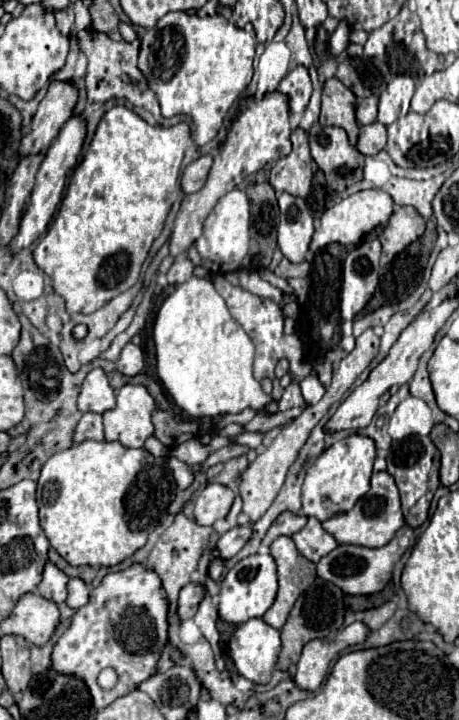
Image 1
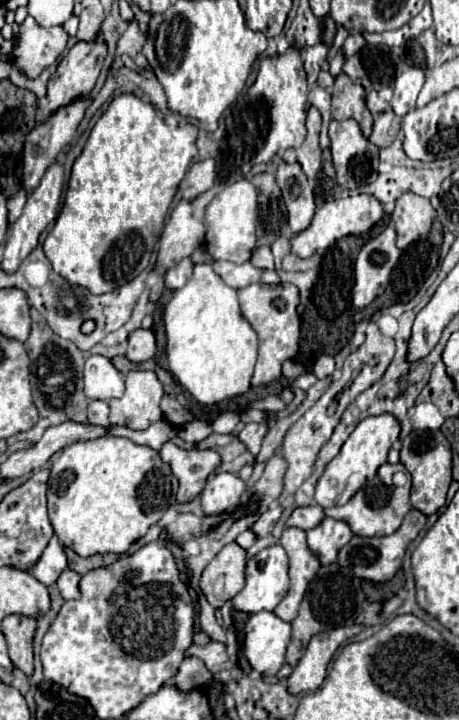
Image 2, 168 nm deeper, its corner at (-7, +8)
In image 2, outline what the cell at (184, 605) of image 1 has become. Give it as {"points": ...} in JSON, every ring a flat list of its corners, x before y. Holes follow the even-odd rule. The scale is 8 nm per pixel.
{"points":[[232,542,224,546,206,566,200,578,200,588,214,608,222,608,224,602,232,600,244,588,246,560,246,550]]}

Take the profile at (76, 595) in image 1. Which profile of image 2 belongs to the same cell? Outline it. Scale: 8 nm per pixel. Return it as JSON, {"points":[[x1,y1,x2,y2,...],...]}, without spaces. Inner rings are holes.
{"points":[[64,570,58,578,58,590,60,590,60,596,64,600,74,600,76,596,80,596,80,590,78,590,78,582,80,582,80,574,74,572,74,570]]}

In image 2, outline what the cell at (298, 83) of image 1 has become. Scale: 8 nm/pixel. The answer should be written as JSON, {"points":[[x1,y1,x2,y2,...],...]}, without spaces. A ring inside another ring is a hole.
{"points":[[320,42,312,48,304,48,304,70,308,74,308,84,310,86,316,82,320,66,326,60,326,54,328,54,328,46,324,42]]}

